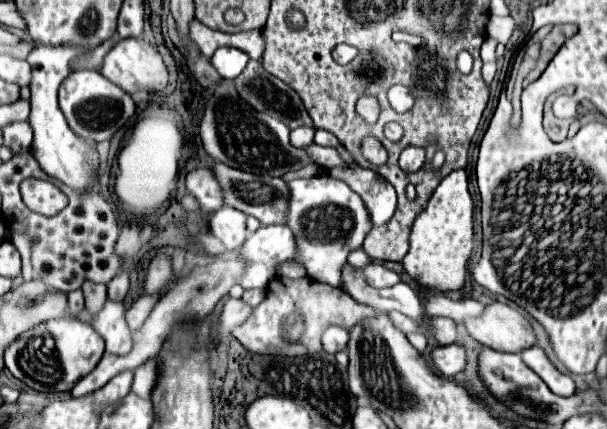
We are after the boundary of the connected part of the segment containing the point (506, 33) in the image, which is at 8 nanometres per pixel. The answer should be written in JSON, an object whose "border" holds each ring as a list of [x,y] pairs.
{"border":[[[490,17],[486,29],[488,29],[488,35],[494,37],[496,41],[508,43],[508,39],[514,31],[514,21],[512,21],[512,17]]]}

